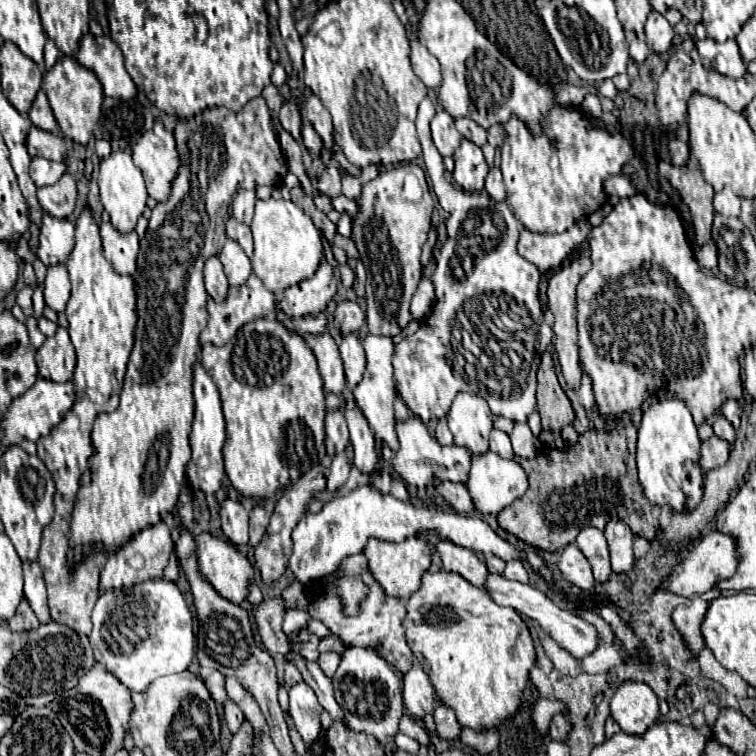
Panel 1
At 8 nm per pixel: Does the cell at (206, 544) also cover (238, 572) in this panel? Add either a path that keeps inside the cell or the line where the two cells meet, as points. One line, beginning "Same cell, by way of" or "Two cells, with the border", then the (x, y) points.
Same cell, by way of (222, 559)

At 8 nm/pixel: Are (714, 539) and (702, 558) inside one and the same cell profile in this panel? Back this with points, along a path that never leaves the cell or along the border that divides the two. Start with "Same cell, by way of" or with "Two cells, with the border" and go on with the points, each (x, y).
Same cell, by way of (706, 548)

